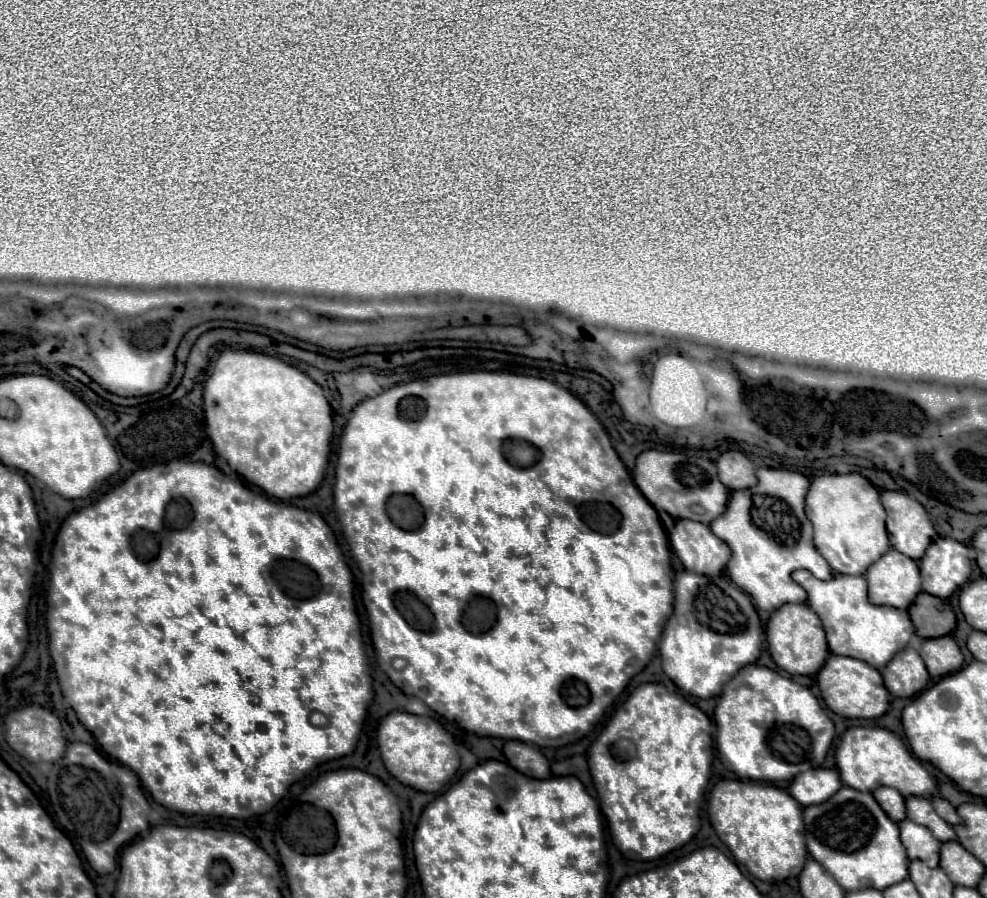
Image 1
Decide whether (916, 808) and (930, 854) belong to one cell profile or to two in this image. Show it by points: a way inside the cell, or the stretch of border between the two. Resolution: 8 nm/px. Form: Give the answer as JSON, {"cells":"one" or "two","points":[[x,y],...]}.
{"cells":"two","points":[[906,818],[910,819],[913,823],[918,823],[920,826],[927,827],[927,829],[931,831],[931,833],[942,843]]}

